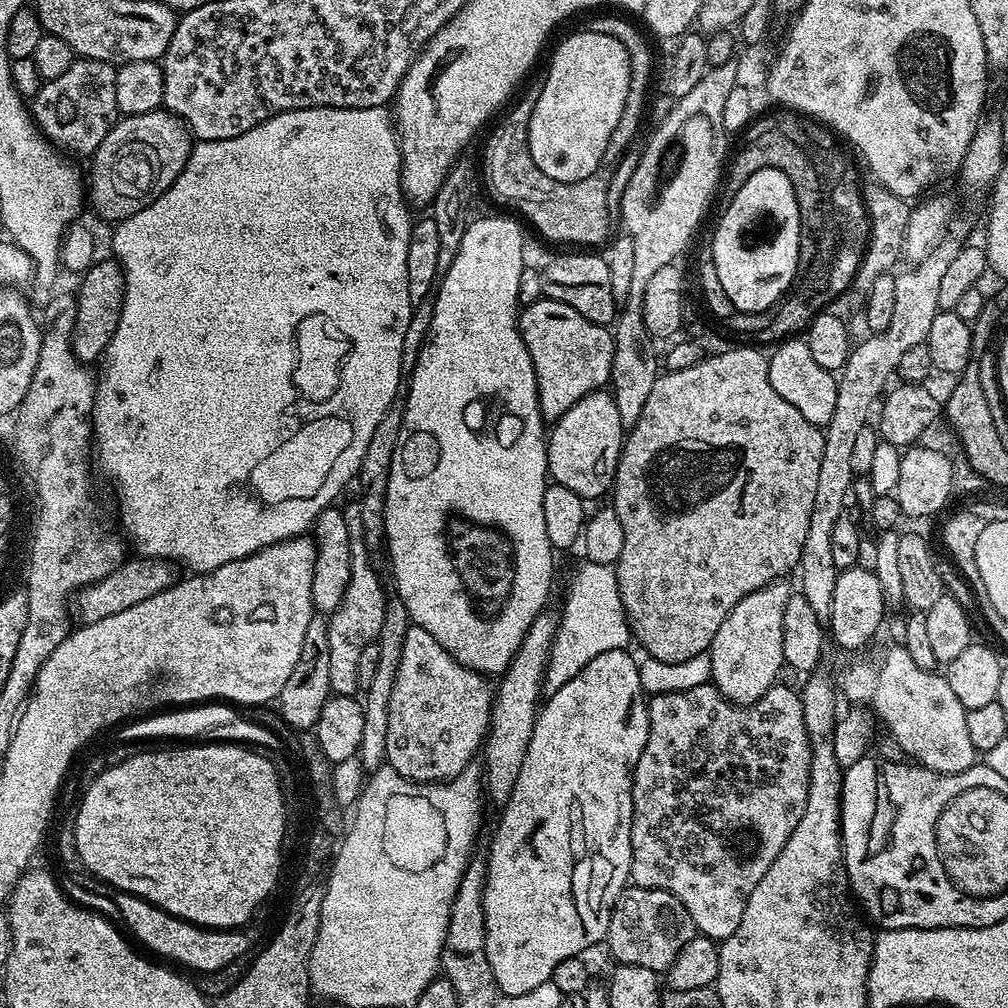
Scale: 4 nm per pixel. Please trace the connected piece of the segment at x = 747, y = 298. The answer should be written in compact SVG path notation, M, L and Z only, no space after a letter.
M764 168L751 174L750 178L746 179L746 184L737 192L732 192L730 198L732 201L729 202L728 209L721 214L720 221L716 224L716 233L710 241L714 270L735 311L767 312L768 308L787 292L796 277L800 215L794 188L782 170Z

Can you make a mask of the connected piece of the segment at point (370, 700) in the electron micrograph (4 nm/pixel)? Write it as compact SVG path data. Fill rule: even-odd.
M397 596L391 597L388 601L386 618L382 624L380 637L377 640L379 646L378 670L374 672L374 678L365 689L366 698L362 704L364 710L362 742L358 753L367 771L375 771L381 767L387 756L386 733L389 729L389 702L390 693L393 690L394 678L397 676L398 664L402 658L402 645L405 641L406 630L411 627L411 621L408 618L408 611L405 604Z

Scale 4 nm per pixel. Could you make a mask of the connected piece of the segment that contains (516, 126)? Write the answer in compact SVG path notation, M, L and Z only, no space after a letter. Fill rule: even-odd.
M529 94L514 104L507 109L508 117L489 134L484 144L484 176L488 179L489 194L498 203L521 212L548 240L572 244L568 246L588 246L584 244L607 241L612 216L614 220L613 209L612 212L608 209L608 191L612 188L617 161L605 159L595 174L578 182L558 182L542 174L530 154L528 141L530 114L536 105L536 97Z

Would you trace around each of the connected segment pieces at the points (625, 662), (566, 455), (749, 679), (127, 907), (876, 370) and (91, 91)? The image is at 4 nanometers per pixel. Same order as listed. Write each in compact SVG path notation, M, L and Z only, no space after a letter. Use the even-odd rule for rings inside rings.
M619 648L618 650L606 650L606 654L598 654L598 658L594 658L594 662L590 662L590 666L586 666L586 670L574 674L574 678L570 678L570 682L566 682L566 686L562 686L557 692L551 693L543 701L542 707L536 713L536 725L534 726L534 734L530 738L530 746L526 750L526 758L522 758L522 770L518 770L518 782L514 782L514 790L508 795L507 800L503 801L504 813L501 814L500 821L496 824L496 833L492 836L492 845L488 848L488 856L486 855L486 875L484 878L484 937L486 938L486 946L484 949L486 950L486 958L490 962L490 970L494 970L494 982L504 996L526 994L526 990L534 990L534 986L549 983L554 974L554 966L558 966L558 962L566 962L566 958L584 954L587 948L594 947L599 940L601 943L607 937L608 923L612 917L616 900L620 897L620 893L624 891L632 875L632 770L646 746L648 706L644 687L640 685L640 666L637 657L632 657L630 653L631 651Z
M611 391L591 392L551 425L548 445L548 474L555 483L574 490L585 502L607 497L616 479L620 449L624 447L626 429L618 418L618 406Z
M784 582L767 584L764 588L746 594L746 598L742 598L742 602L738 602L738 606L730 610L726 622L718 626L718 634L714 634L710 649L711 683L716 685L718 691L726 699L736 704L752 704L758 698L762 698L762 694L766 694L766 690L770 690L772 685L777 683L779 676L776 675L779 674L780 668L785 667L784 651L782 650L782 614L786 614L786 602L793 594L793 589L788 589Z
M109 887L107 891L109 902L120 911L120 916L128 923L129 930L149 948L147 951L165 956L160 957L165 961L173 960L168 961L173 965L181 964L176 965L181 969L193 968L193 973L196 974L222 970L222 966L230 966L230 962L248 956L253 951L252 936L248 930L205 928L199 924L191 924L189 920L170 914L165 908L159 908L149 900L143 900L141 896L123 892L120 888Z
M942 254L922 261L909 272L899 273L894 286L894 315L890 317L890 326L886 326L884 332L877 332L869 335L868 339L859 341L851 349L848 360L838 373L838 402L834 402L834 418L830 418L827 428L823 429L824 449L822 466L818 466L818 494L814 494L810 530L806 532L806 546L802 548L802 558L798 565L799 595L810 602L810 607L814 614L818 614L821 622L831 621L832 618L832 599L838 569L834 566L830 541L835 523L846 512L844 495L848 496L853 491L854 441L858 439L858 430L862 430L868 423L869 401L881 399L885 391L884 383L887 382L888 375L893 375L898 362L902 362L902 354L906 354L910 346L918 346L927 341L930 322L934 322L937 312L941 311L938 306L938 282L942 282L942 274L946 274L947 265L948 256Z
M76 58L66 74L58 74L56 80L41 83L38 94L31 97L30 115L57 149L85 158L96 155L102 138L110 134L118 119L116 70L117 65L110 62Z

